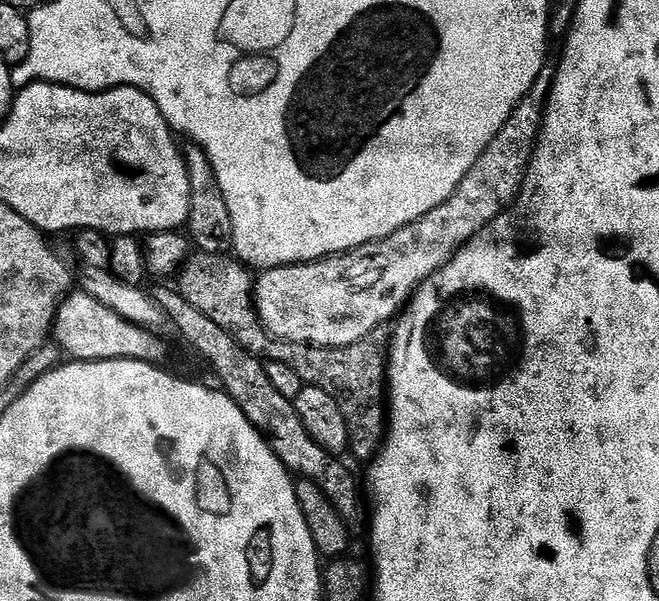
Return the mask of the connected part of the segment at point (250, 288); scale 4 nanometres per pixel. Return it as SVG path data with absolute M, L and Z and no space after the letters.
M193 255L182 269L184 288L182 294L196 308L202 309L214 318L220 326L240 344L252 344L252 336L244 336L244 320L252 320L252 313L257 311L254 295L254 276L251 276L242 265L228 256L196 256Z

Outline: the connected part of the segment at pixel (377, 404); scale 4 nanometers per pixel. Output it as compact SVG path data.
M373 334L367 340L359 340L357 344L351 344L345 348L313 348L307 344L280 342L280 352L276 358L279 360L281 356L287 356L285 364L296 368L308 380L312 379L309 381L335 390L347 401L350 408L350 403L352 403L351 411L354 413L356 429L350 445L350 452L351 455L354 454L365 462L371 461L380 451L386 435L386 401L390 396L389 357L386 355L385 345L384 348L380 345L378 337L379 335Z

